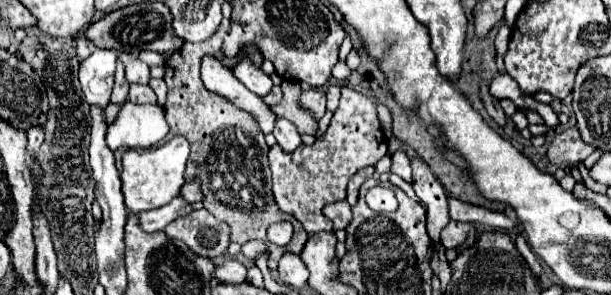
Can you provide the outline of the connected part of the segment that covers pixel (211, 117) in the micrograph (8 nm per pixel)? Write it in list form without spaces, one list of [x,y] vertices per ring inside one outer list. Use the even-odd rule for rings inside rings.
[[[225,19],[219,27],[219,31],[201,43],[185,43],[177,53],[169,57],[165,63],[165,83],[169,87],[167,103],[165,103],[165,119],[169,123],[169,133],[163,139],[169,141],[175,135],[183,135],[191,143],[191,167],[187,167],[185,181],[191,181],[197,177],[201,181],[203,191],[203,207],[211,211],[219,221],[225,221],[231,227],[231,241],[243,245],[251,239],[265,239],[267,227],[277,221],[291,221],[295,227],[293,243],[287,247],[275,247],[269,257],[269,269],[277,271],[277,261],[283,253],[295,253],[301,255],[303,245],[307,243],[309,235],[303,229],[303,225],[279,211],[275,199],[273,199],[273,179],[269,171],[267,153],[269,147],[265,143],[265,135],[261,133],[255,117],[247,115],[245,111],[231,105],[227,99],[219,97],[217,93],[211,93],[205,89],[201,77],[199,77],[199,61],[205,53],[211,51],[209,45],[221,45],[223,33],[229,27],[229,21]]]

